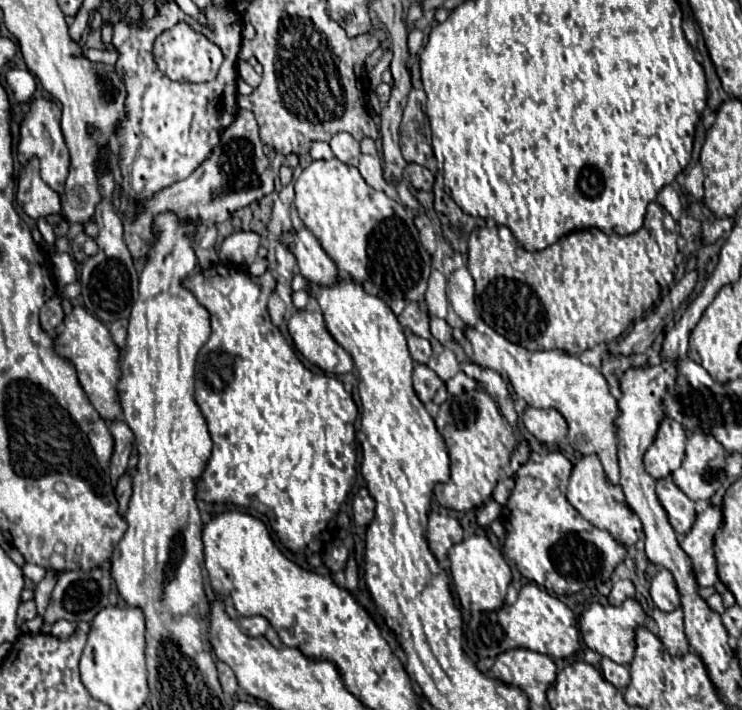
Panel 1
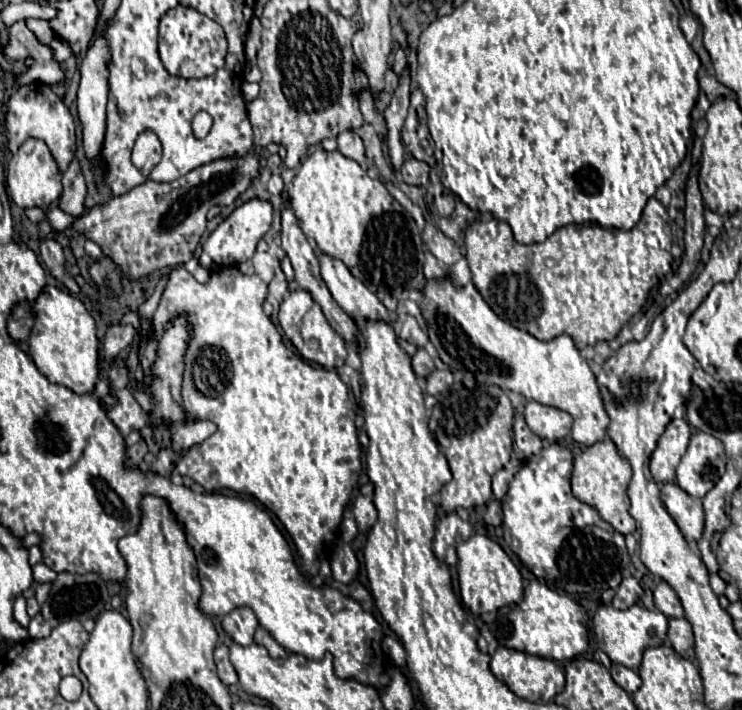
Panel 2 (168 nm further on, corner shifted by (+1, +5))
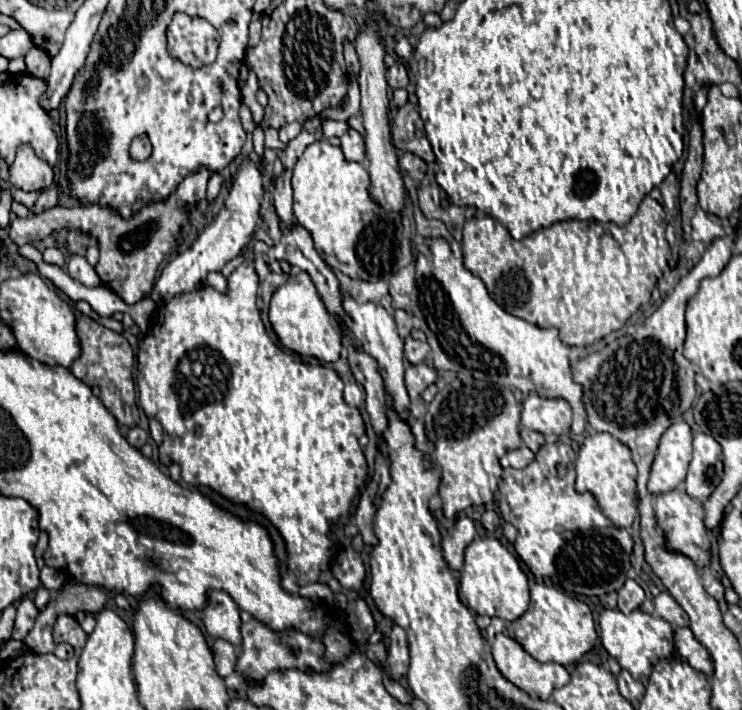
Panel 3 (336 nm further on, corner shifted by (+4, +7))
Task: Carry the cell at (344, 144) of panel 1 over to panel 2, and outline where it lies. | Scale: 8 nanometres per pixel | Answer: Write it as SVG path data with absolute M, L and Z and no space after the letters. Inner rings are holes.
M344 130L344 132L338 134L338 150L340 150L346 158L356 160L358 164L364 164L364 162L366 162L362 138L360 138L354 130Z

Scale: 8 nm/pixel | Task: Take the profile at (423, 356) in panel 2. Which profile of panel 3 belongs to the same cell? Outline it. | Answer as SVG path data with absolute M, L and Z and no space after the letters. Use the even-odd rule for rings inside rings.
M411 336L405 338L405 358L407 358L411 364L421 364L427 354L429 354L429 344L427 344L427 342L413 340Z

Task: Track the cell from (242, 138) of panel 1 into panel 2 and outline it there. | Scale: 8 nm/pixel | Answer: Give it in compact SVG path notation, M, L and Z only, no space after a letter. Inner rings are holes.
M258 156L214 160L170 184L146 180L128 194L110 198L106 204L92 206L88 212L76 216L70 228L96 242L104 256L112 258L122 270L122 276L130 280L148 278L156 270L188 262L206 230L206 212L214 204L232 204L252 184L256 174Z

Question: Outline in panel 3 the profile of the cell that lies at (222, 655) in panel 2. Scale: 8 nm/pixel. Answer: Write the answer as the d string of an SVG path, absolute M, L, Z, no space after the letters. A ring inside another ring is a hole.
M215 640L215 644L211 646L213 656L215 656L215 668L219 672L219 676L229 676L235 672L235 664L237 664L237 656L233 646L227 640Z

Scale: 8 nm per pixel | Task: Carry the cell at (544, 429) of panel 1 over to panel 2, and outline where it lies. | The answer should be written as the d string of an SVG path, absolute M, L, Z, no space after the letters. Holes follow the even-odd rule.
M528 402L524 410L524 418L536 436L546 438L550 442L562 440L572 428L572 416L568 412L552 406L544 406L540 402Z

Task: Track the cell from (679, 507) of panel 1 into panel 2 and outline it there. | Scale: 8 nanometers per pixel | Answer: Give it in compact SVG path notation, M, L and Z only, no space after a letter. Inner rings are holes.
M664 484L660 500L688 542L698 542L704 530L702 500L686 494L678 484Z

